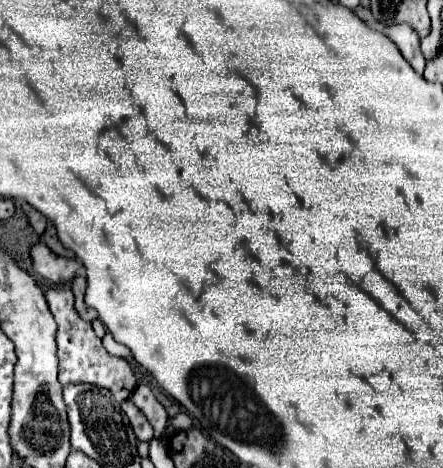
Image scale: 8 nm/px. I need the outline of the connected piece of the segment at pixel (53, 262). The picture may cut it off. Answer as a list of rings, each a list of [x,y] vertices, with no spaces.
[[[35,244],[31,248],[31,258],[33,258],[33,268],[47,280],[51,280],[53,284],[61,286],[61,284],[69,284],[75,276],[77,270],[81,268],[81,264],[77,260],[71,258],[63,258],[57,256],[55,252],[51,252],[45,244]]]

